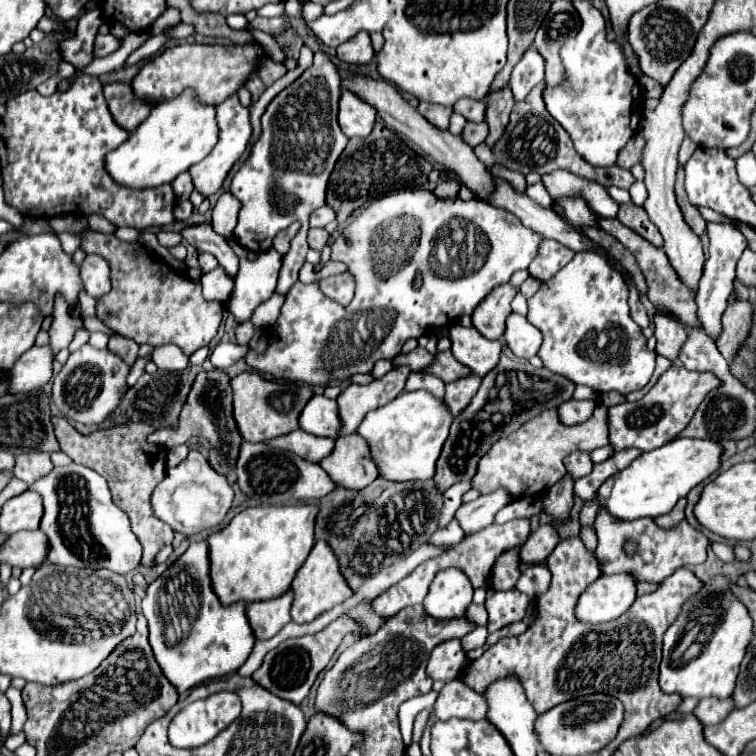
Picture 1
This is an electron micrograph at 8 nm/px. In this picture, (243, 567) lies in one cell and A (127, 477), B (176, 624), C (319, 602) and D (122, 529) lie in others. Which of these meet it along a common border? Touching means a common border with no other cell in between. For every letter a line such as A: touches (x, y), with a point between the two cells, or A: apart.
A: apart
B: touches (210, 581)
C: touches (301, 566)
D: apart

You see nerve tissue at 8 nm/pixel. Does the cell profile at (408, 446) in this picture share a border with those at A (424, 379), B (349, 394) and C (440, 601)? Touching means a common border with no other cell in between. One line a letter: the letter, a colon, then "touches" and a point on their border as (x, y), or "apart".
A: touches (425, 390)
B: touches (377, 408)
C: apart

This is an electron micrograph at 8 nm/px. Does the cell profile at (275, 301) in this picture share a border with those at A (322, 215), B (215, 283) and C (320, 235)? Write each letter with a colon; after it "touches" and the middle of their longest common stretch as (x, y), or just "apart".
A: apart
B: apart
C: apart

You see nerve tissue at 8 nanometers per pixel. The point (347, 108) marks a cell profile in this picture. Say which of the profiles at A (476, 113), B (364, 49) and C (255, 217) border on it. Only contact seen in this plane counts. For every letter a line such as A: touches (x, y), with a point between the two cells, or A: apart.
A: apart
B: apart
C: touches (337, 116)

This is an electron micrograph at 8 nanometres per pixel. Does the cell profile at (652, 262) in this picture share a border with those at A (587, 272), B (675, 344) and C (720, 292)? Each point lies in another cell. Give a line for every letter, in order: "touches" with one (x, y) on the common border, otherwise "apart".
A: apart
B: touches (678, 317)
C: touches (697, 310)

